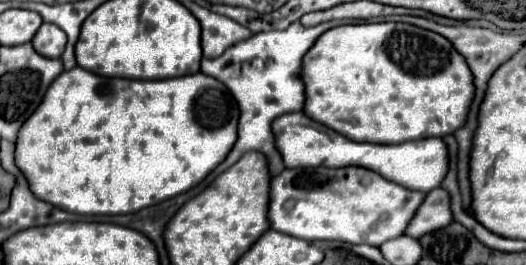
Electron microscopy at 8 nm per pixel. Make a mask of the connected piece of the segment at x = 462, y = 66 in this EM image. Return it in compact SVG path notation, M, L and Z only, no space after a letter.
M402 22L336 26L318 38L304 56L302 66L306 116L356 142L398 144L418 138L443 138L466 124L474 100L474 76L466 58L450 44L450 40Z

